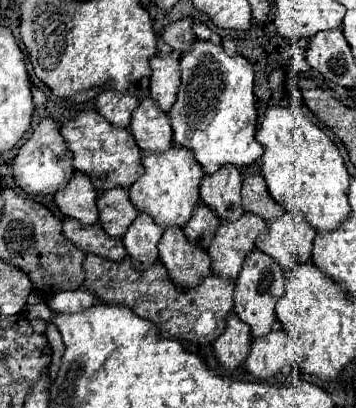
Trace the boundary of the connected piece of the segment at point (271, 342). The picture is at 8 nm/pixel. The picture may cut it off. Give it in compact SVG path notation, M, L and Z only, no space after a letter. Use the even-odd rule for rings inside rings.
M275 326L269 334L261 338L253 338L249 356L243 362L243 368L251 372L255 378L265 380L277 374L287 360L285 352L285 332L283 328Z

